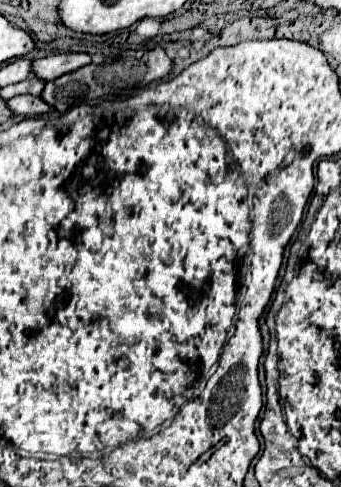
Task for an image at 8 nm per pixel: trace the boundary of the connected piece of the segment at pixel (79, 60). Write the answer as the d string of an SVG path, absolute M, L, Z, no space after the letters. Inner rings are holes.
M52 54L46 58L34 60L30 64L30 70L38 80L48 82L48 80L56 80L58 76L62 76L66 72L82 68L90 62L92 62L92 58L88 54Z

